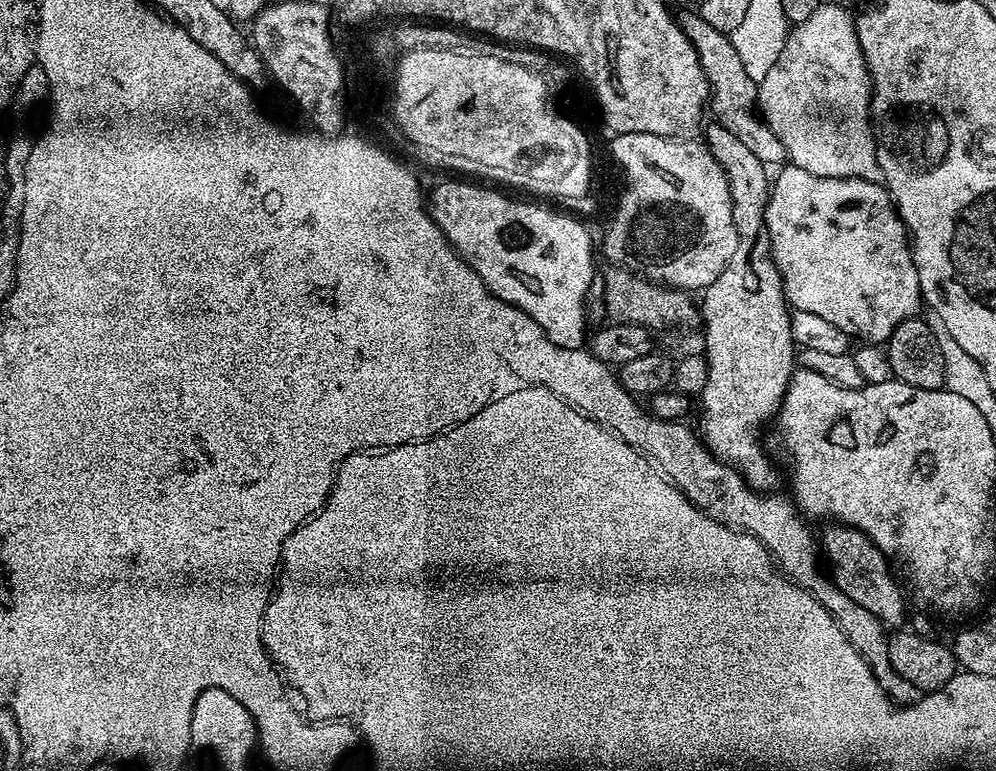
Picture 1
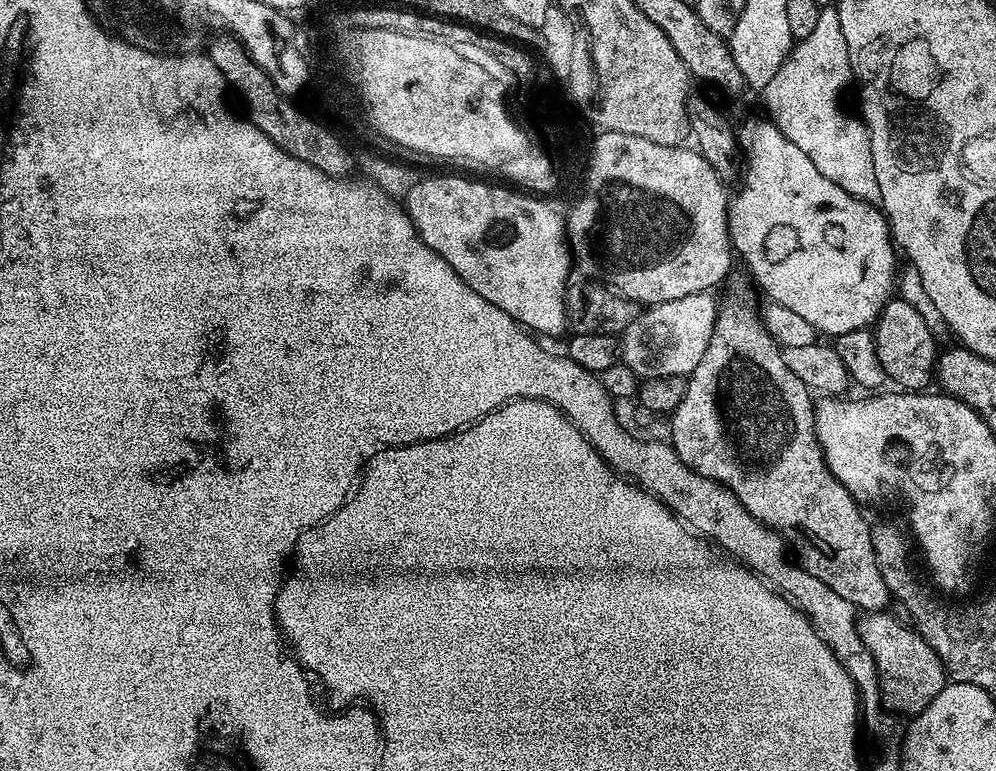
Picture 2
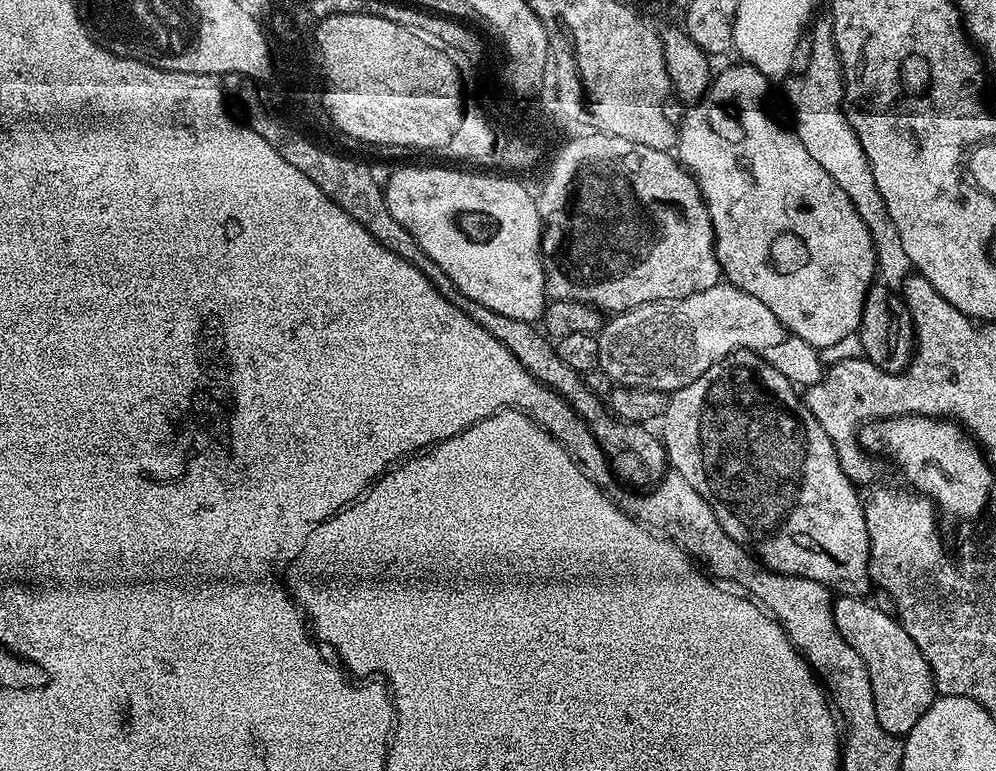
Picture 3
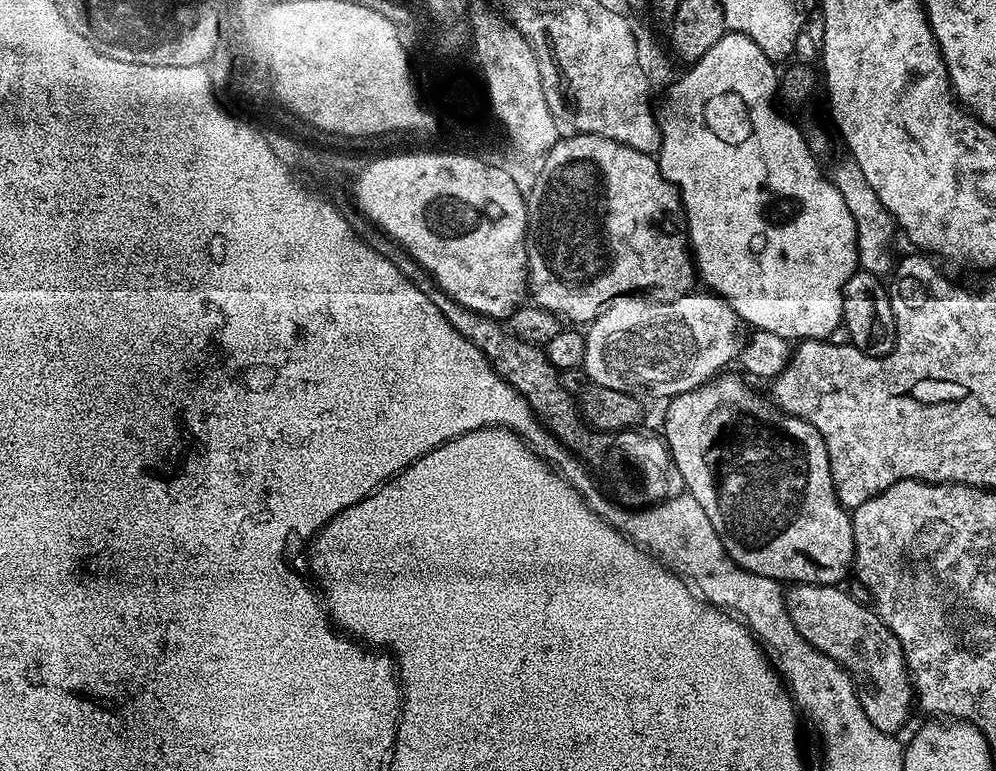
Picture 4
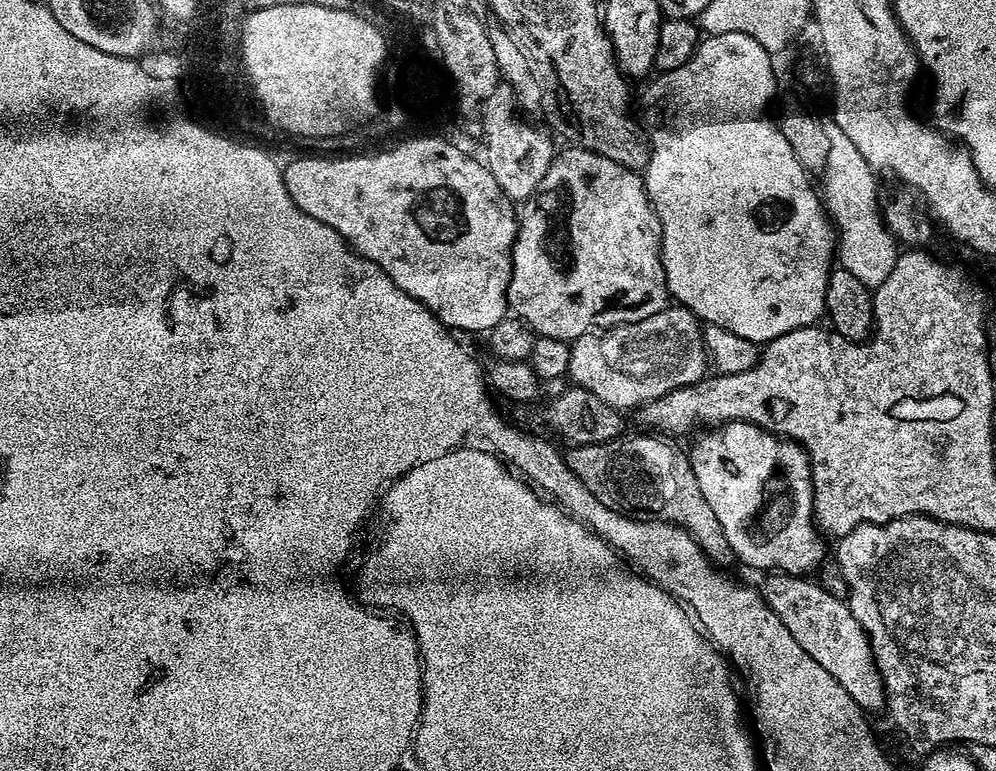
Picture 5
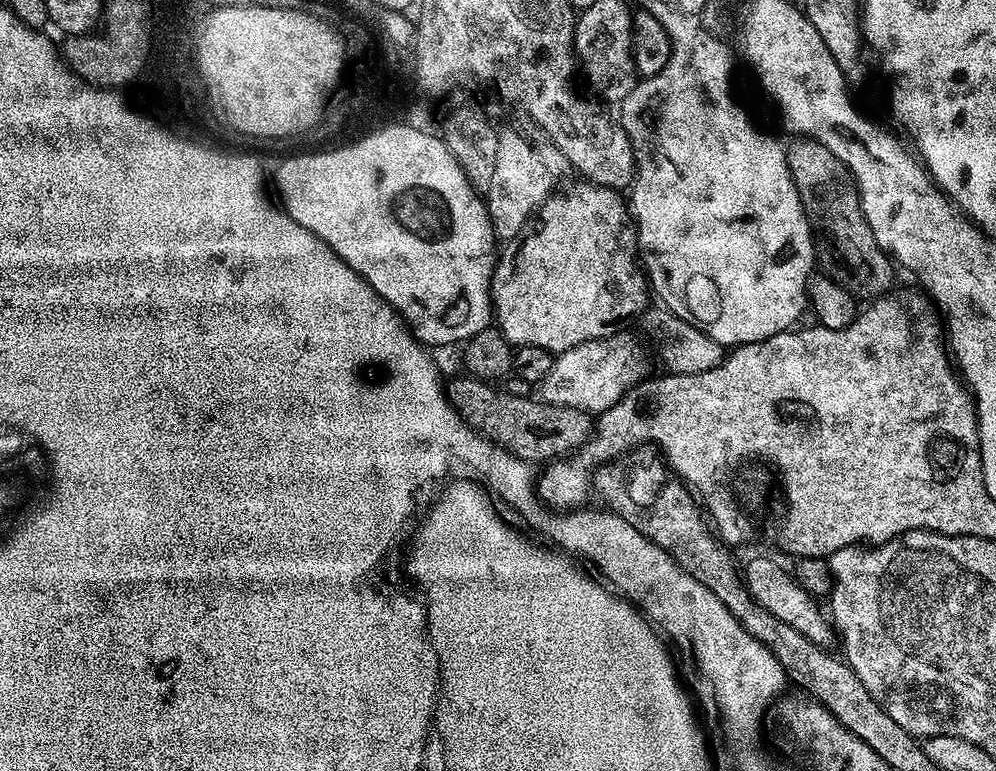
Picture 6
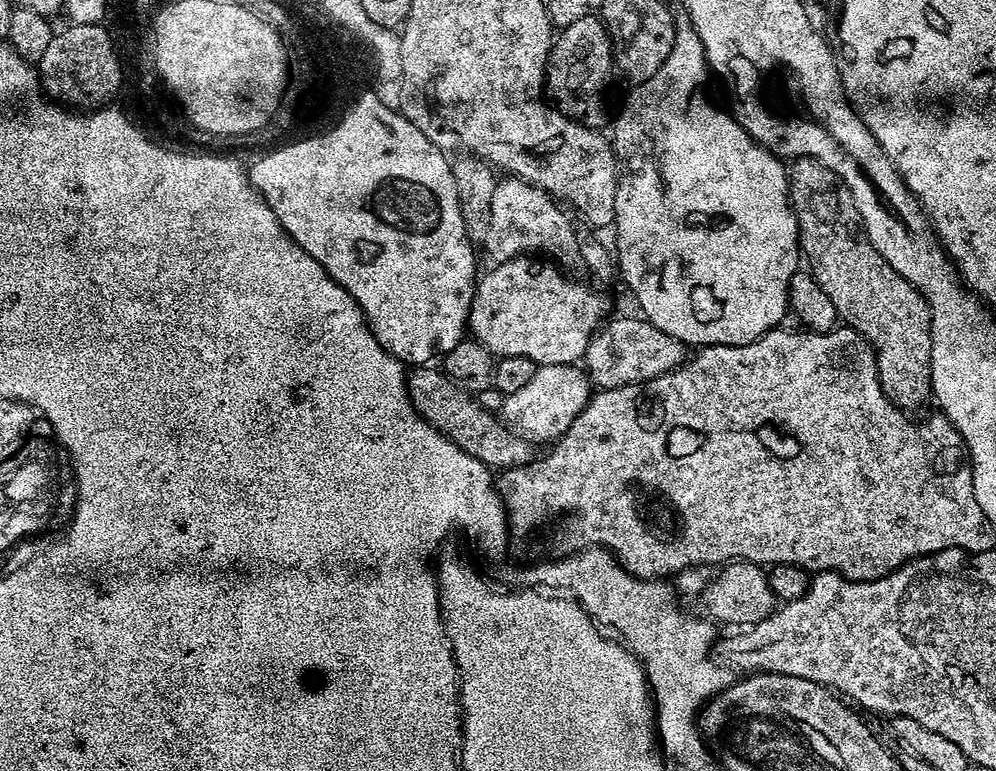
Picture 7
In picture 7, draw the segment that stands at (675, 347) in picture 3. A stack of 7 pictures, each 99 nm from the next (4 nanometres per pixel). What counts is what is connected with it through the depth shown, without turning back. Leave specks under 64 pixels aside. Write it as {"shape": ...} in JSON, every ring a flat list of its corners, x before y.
{"shape":[[541,364,536,369,534,378,514,390,514,394,504,396,502,419,526,440,555,442,566,434,566,430,578,418,590,399,590,381,588,373,576,364]]}

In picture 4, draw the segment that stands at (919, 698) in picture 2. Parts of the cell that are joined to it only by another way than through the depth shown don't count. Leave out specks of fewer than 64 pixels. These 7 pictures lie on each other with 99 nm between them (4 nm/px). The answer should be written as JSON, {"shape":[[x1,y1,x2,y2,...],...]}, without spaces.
{"shape":[[793,584,787,589,784,601,790,622,794,622,806,643,831,660,837,660,848,671,856,684,858,702,866,710,866,718,878,730,899,733,912,708,914,712,912,682,898,638,892,636,875,611,868,606,863,608,861,601,835,584]]}

